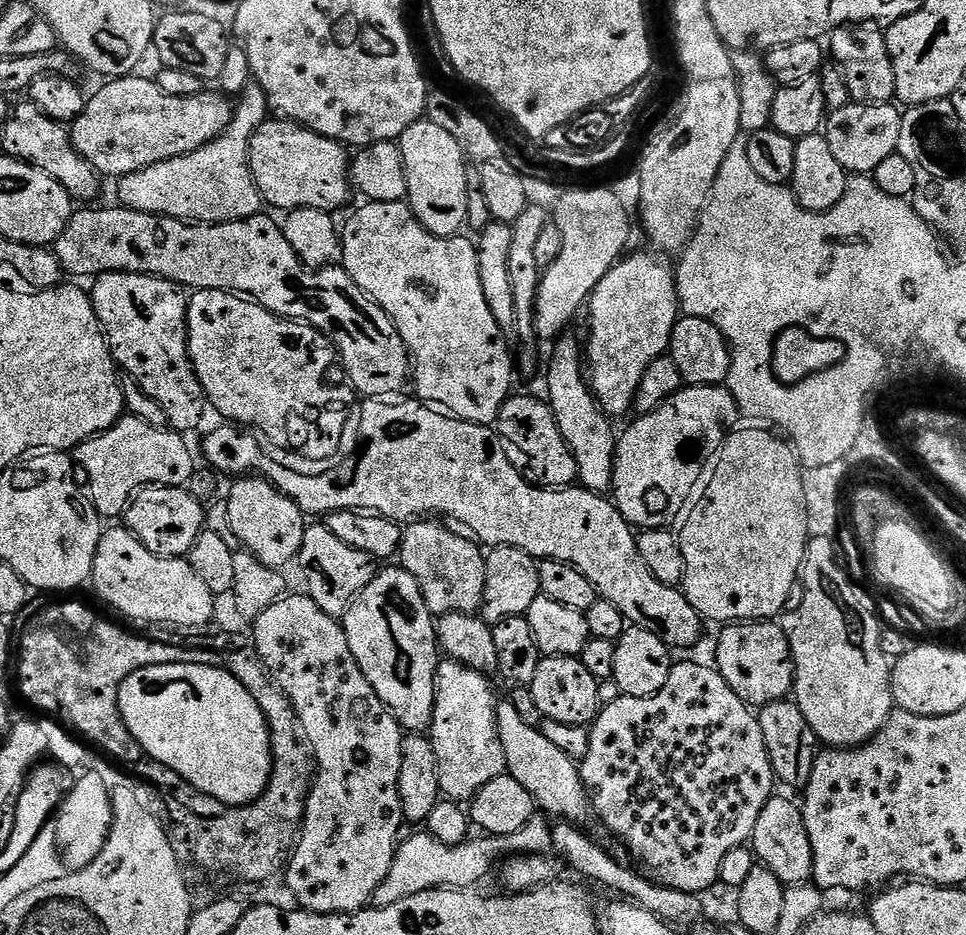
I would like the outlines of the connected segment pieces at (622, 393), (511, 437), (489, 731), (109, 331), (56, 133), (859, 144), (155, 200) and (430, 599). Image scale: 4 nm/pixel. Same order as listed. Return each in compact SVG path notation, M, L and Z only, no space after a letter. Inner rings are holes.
M650 251L634 252L617 260L586 304L586 375L600 408L612 418L633 411L638 382L642 382L646 366L667 353L672 331L682 315L673 265L668 265L667 255Z
M509 395L506 403L500 408L499 435L511 447L513 444L526 459L532 460L532 468L536 471L534 480L537 485L557 490L575 485L578 480L576 459L558 430L558 422L554 418L552 408L543 399L535 400L532 396L516 395Z
M441 659L436 667L436 697L430 739L438 758L438 782L447 799L471 801L472 797L494 778L505 775L506 754L496 729L498 697L488 685L489 677L459 664L456 660Z
M107 272L93 284L92 305L117 365L162 406L175 431L194 431L204 420L206 397L188 356L189 293L179 284L137 272Z
M23 102L11 109L8 121L2 125L4 149L14 160L26 160L54 178L72 195L73 201L92 202L100 192L101 177L96 169L78 154L72 145L69 129L36 109L35 104ZM84 200L84 201L80 201Z
M849 102L842 110L831 113L822 129L834 158L849 174L870 174L890 154L897 152L898 134L902 134L902 112L895 103L862 104Z
M252 79L235 101L232 121L223 134L190 154L151 164L134 174L119 177L117 184L120 185L116 188L120 195L119 203L146 214L206 224L225 224L261 215L262 201L248 165L248 155L258 126L268 119L270 109L266 90Z
M421 518L403 529L399 563L407 572L414 574L414 582L418 582L426 606L437 617L451 612L479 613L486 586L485 553L475 539L459 536L436 522L432 518Z

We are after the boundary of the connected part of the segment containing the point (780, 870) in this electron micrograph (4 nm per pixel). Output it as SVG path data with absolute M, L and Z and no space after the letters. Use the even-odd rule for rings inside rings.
M780 794L773 795L772 799L762 806L762 814L758 814L758 823L754 825L754 834L750 841L750 847L759 863L768 868L786 886L794 884L807 884L812 880L812 847L810 838L806 834L806 822L801 805Z

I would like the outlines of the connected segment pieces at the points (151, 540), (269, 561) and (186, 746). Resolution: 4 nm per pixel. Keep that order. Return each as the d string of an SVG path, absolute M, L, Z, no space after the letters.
M153 484L133 496L122 520L128 531L136 535L138 542L146 546L146 550L159 556L184 558L201 532L205 531L204 508L205 505L196 500L187 487L166 488L163 484Z
M249 474L231 481L232 489L228 492L228 528L227 531L234 537L235 543L243 546L252 555L258 558L258 562L262 562L271 568L283 569L284 564L288 564L297 559L300 555L300 547L302 546L302 538L304 537L304 529L306 527L305 513L301 512L300 507L286 494L282 494L271 484L269 480L265 480L259 474Z
M162 662L158 666L148 664L142 670L134 670L134 674L130 674L130 678L126 678L126 682L122 682L120 687L120 713L128 732L134 734L134 738L142 746L145 757L162 762L162 766L168 769L173 777L185 780L191 788L197 788L214 798L218 798L218 802L222 805L252 804L267 790L268 777L272 775L272 743L268 733L268 723L258 706L253 689L249 685L247 688L234 673L227 672L226 669L220 667L216 664L194 665L181 662L174 662L174 664Z

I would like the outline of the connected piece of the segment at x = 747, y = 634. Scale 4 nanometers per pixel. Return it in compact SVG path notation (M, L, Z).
M733 622L719 629L720 637L716 640L716 660L714 666L722 674L722 678L726 678L726 682L730 682L730 690L734 690L734 694L738 694L738 698L742 698L749 706L763 706L770 702L778 702L785 699L793 691L794 681L796 679L796 669L792 667L792 647L788 645L788 632L780 629L776 622Z

